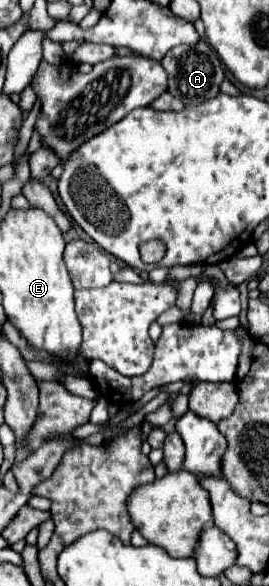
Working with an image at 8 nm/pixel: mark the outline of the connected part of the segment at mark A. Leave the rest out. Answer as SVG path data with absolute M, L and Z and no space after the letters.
M200 40L198 44L192 44L192 46L172 48L160 60L160 64L164 66L164 70L168 74L168 92L172 96L180 98L186 106L198 106L220 92L220 84L224 80L224 64L218 58L216 50L212 50L212 46L204 40Z

